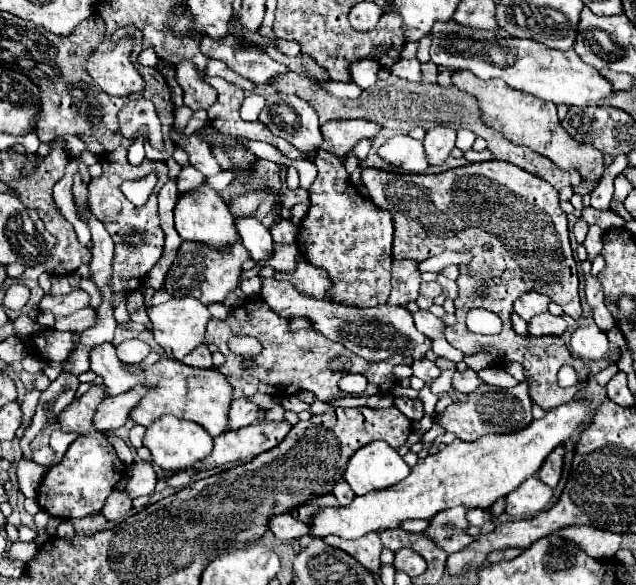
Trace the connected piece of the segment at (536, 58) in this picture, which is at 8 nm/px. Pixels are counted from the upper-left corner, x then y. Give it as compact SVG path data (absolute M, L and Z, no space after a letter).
M453 20L437 22L433 26L433 34L435 38L431 44L431 60L437 66L445 66L449 70L471 70L483 80L501 78L507 86L529 92L553 104L589 106L619 92L591 64L585 64L573 48L551 50L537 40L501 38L497 32L465 28L455 24Z

